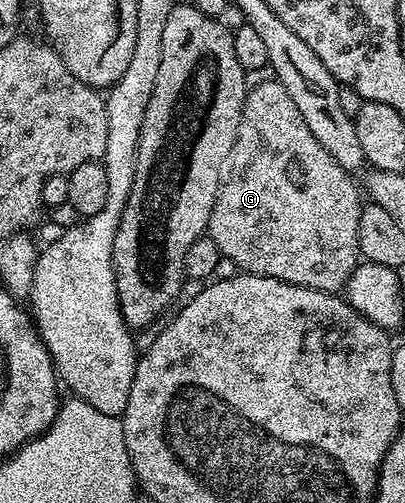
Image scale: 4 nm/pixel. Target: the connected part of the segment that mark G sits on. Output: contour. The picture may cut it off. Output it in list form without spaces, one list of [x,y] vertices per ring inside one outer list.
[[[260,83],[245,94],[240,128],[212,206],[207,238],[212,239],[221,256],[234,261],[241,272],[274,277],[290,285],[319,291],[339,292],[362,259],[358,245],[362,191],[357,180],[355,183],[352,179],[355,178],[318,145],[318,137],[310,133],[310,125],[302,121],[298,105],[290,101],[290,93],[286,93],[282,84]]]

